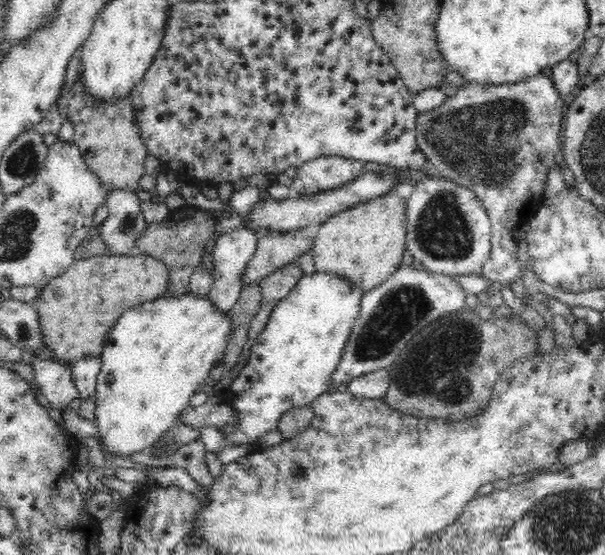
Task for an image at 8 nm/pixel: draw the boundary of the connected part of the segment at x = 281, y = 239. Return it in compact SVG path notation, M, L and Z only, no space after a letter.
M291 232L265 233L258 236L256 251L249 259L248 265L245 267L241 280L243 285L260 283L266 275L270 275L274 270L286 264L293 263L304 253L312 252L314 238L305 237L303 235L295 235Z

